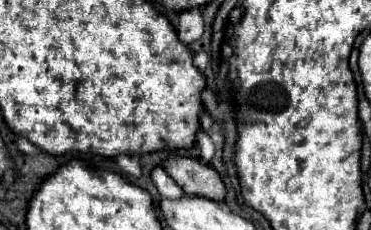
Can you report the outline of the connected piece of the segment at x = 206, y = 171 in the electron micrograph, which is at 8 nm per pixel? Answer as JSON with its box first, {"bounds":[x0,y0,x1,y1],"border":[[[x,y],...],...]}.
{"bounds":[165,157,225,201],"border":[[[169,157],[165,171],[187,195],[207,195],[207,199],[225,201],[225,183],[209,163],[191,157]]]}

